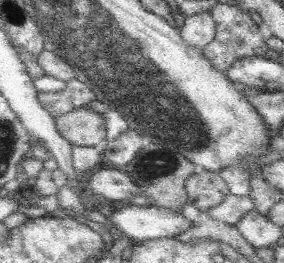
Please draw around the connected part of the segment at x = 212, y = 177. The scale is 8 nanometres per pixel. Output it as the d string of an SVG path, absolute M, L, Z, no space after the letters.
M199 169L197 175L191 177L191 181L187 181L187 195L197 209L209 213L213 207L221 207L221 203L231 195L231 191L223 181L221 173Z

